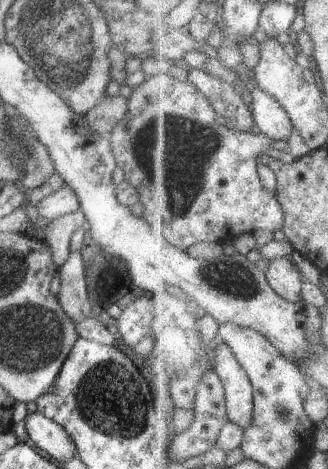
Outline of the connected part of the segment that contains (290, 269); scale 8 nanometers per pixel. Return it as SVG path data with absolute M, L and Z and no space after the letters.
M290 256L271 261L266 274L278 294L293 303L300 303L305 300L303 288L306 279L302 270L298 268Z

